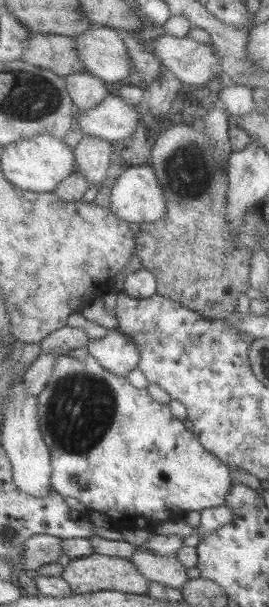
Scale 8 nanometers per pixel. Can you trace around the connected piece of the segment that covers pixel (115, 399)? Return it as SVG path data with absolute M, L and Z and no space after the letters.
M89 353L85 362L79 362L76 358L64 354L58 359L58 367L54 373L54 379L46 391L39 397L41 400L41 424L45 433L45 439L53 449L53 486L61 496L78 499L88 509L95 509L114 518L133 518L142 529L158 526L166 521L182 521L190 510L200 513L208 508L222 507L229 503L229 496L237 485L233 476L233 468L230 464L218 458L210 449L202 444L201 438L196 436L188 426L187 422L176 418L170 404L162 404L152 398L152 392L147 389L136 388L130 384L127 377L118 376L102 366L94 354Z

